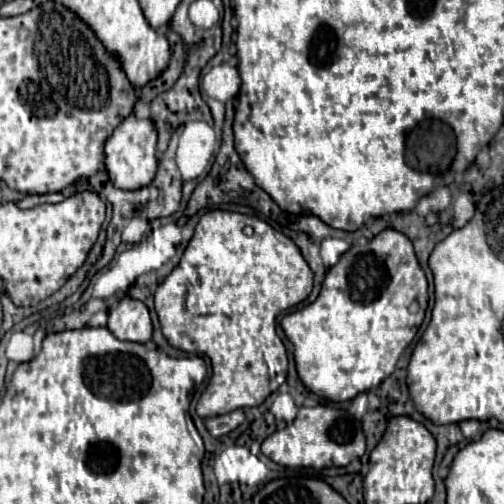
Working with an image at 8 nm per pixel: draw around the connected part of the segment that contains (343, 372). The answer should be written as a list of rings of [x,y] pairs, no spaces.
[[[383,230],[373,240],[353,244],[343,258],[329,268],[317,300],[287,314],[281,328],[293,344],[295,366],[301,382],[317,396],[331,402],[345,402],[381,384],[393,370],[401,352],[415,338],[427,310],[427,278],[417,262],[411,240],[397,230]]]

